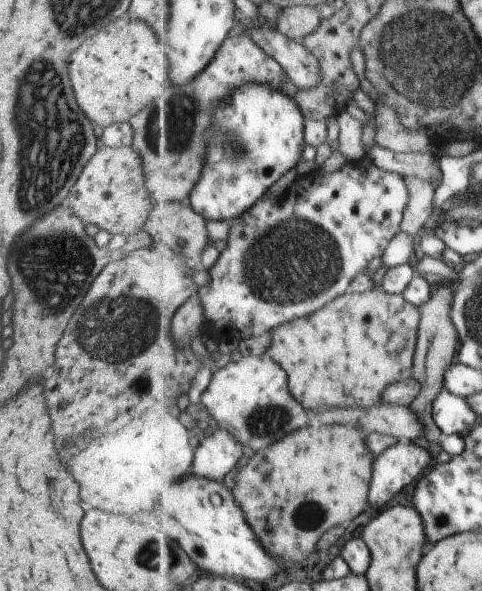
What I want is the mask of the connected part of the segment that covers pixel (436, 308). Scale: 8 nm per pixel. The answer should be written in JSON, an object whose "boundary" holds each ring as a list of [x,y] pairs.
{"boundary":[[[450,282],[439,285],[434,296],[428,304],[422,308],[422,327],[418,337],[418,351],[414,363],[414,377],[422,384],[422,392],[417,400],[411,405],[412,410],[418,415],[425,428],[425,437],[428,446],[437,450],[441,445],[439,439],[443,437],[443,430],[439,427],[434,416],[435,400],[447,387],[448,369],[454,364],[459,350],[460,333],[452,316],[455,292]]]}

